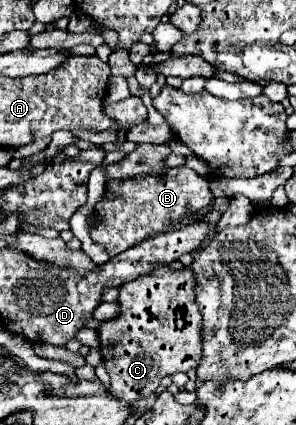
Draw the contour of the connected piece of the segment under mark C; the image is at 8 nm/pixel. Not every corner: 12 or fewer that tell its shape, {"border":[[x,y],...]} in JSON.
{"border":[[157,265],[99,327],[109,393],[135,405],[201,361],[197,277]]}

